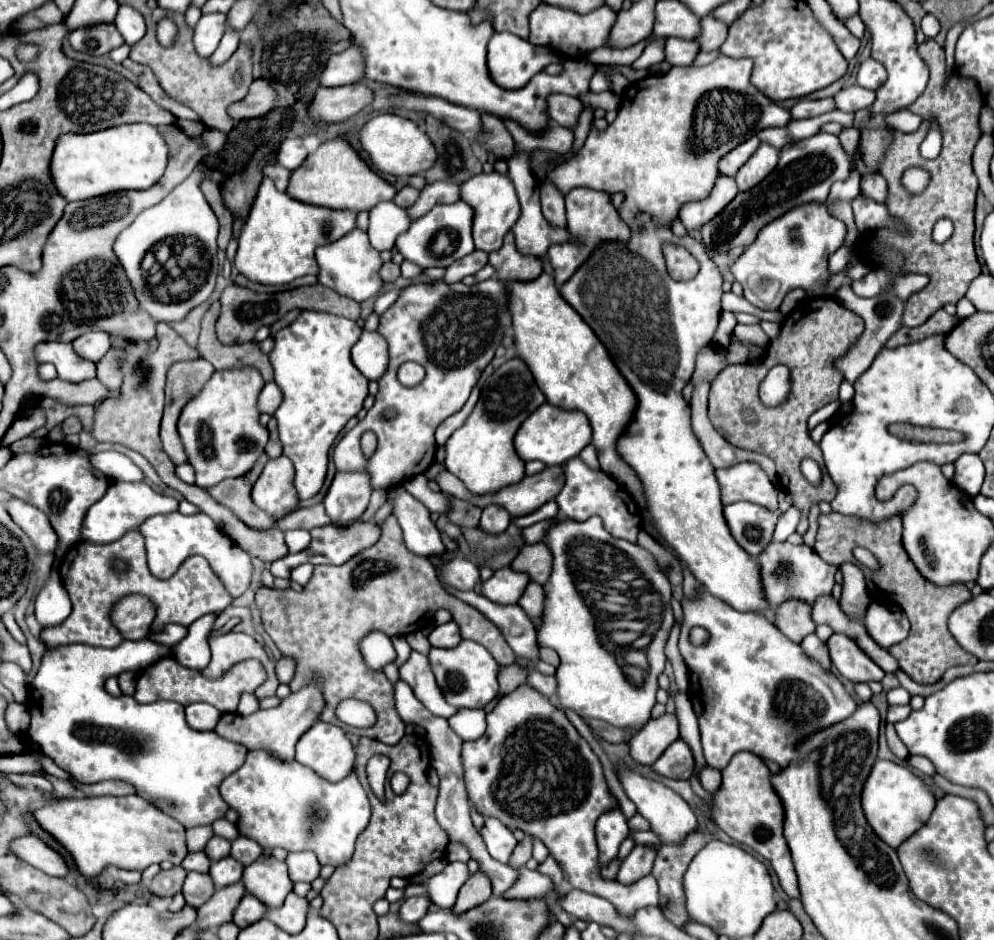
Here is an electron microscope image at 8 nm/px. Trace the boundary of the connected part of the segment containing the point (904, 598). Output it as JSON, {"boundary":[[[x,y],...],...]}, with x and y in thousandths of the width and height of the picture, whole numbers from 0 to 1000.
{"boundary":[[[826,547],[824,549],[824,566],[820,577],[820,587],[834,600],[846,602],[848,598],[860,598],[858,583],[866,581],[880,589],[884,604],[878,609],[878,638],[888,640],[892,645],[906,645],[916,662],[916,674],[894,689],[894,696],[900,698],[904,704],[904,711],[923,728],[941,728],[953,711],[967,709],[967,706],[983,706],[983,700],[969,691],[961,679],[957,677],[953,668],[955,653],[975,640],[979,632],[973,628],[973,623],[937,623],[925,609],[921,609],[921,600],[912,596],[912,587],[906,579],[906,549],[896,551],[896,555],[886,555],[886,560],[880,560],[872,553],[846,549],[846,547]]]}

